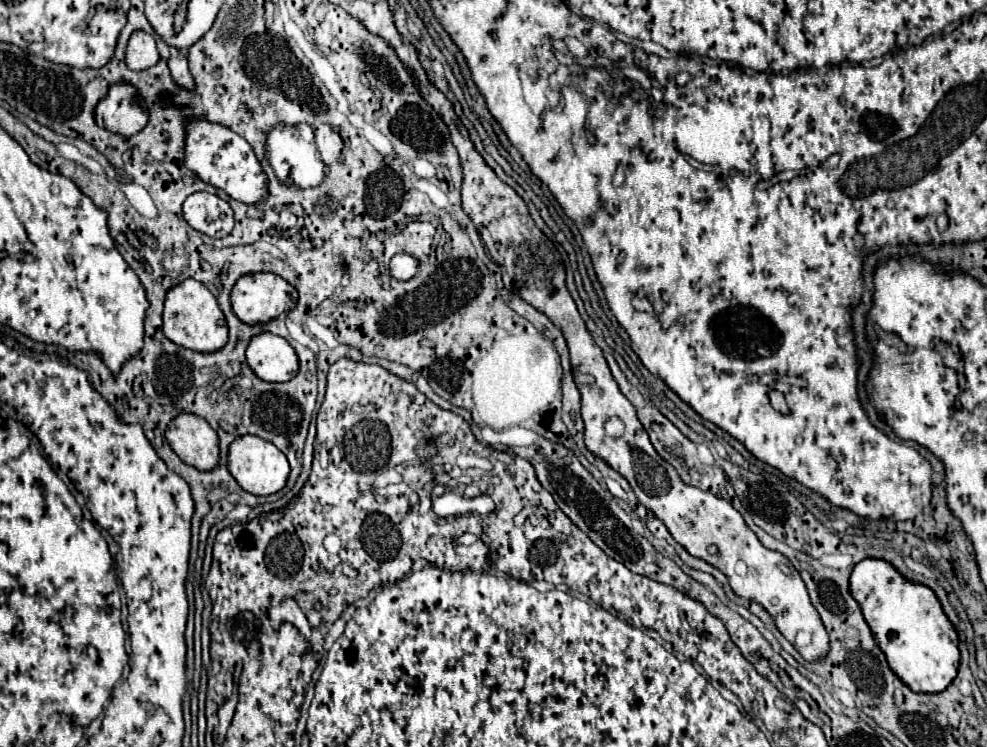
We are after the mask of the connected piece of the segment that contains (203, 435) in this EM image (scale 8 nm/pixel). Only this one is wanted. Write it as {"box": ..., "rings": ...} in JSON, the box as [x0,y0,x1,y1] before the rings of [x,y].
{"box":[165,414,219,470],"rings":[[[179,414],[165,430],[173,452],[197,470],[213,470],[219,464],[217,432],[195,414]]]}

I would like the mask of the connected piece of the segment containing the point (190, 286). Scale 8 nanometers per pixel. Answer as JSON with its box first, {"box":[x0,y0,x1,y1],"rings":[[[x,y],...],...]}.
{"box":[163,278,227,354],"rings":[[[189,278],[167,292],[163,310],[163,334],[183,348],[207,354],[217,352],[227,344],[227,322],[215,296],[201,282]]]}

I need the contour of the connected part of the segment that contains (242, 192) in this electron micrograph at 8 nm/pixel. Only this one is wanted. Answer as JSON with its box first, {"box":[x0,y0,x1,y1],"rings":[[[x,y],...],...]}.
{"box":[185,116,267,204],"rings":[[[205,116],[187,118],[185,122],[185,166],[203,182],[225,190],[239,202],[255,204],[267,194],[267,176],[247,140],[223,124],[209,122]]]}

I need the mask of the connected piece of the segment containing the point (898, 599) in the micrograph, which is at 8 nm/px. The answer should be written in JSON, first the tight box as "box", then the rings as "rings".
{"box":[851,558,961,694],"rings":[[[865,558],[853,568],[851,594],[859,600],[891,670],[913,692],[937,694],[955,680],[961,658],[959,636],[931,588],[911,582],[887,560]]]}

